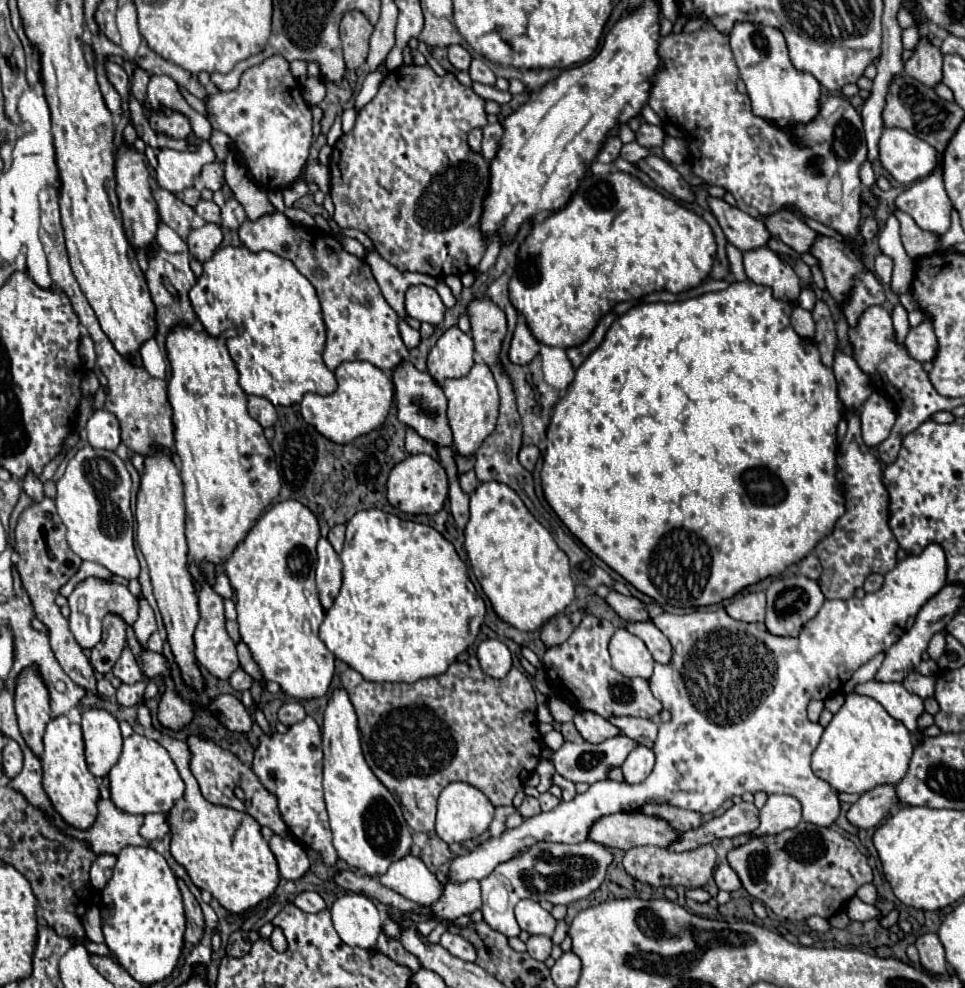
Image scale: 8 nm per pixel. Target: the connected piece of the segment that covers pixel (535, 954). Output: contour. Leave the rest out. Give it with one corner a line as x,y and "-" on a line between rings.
531,936
531,938
527,940
527,954
531,954
531,958
535,958
535,960
539,960
539,962
545,962
545,960
551,956
551,948
553,948
551,938

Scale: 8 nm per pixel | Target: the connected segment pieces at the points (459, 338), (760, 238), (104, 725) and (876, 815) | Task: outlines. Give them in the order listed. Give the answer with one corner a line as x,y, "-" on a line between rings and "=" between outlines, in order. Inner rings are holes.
457,326
449,328
429,352
427,370
433,376
433,382
441,384
447,378
463,378
469,374
473,362
473,342
=
709,196
709,206
725,232
727,240
737,246
741,252
755,250
755,248
767,248
767,242
773,238
767,230
765,222
741,212
739,208
731,208
725,200
717,200
=
99,708
83,712
83,738
85,738
85,756
87,766
93,776
103,778
115,766
121,754
121,730
117,720
=
881,784
869,792
865,792
847,812
847,818
851,824
855,824
857,828
873,828
879,822
883,822
883,818
889,816
891,808
899,804
897,792
893,784

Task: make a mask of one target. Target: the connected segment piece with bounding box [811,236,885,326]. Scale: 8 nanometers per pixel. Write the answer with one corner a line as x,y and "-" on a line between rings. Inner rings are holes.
819,236
813,244
811,254
819,260
819,266
823,270
829,294
837,302
843,302
843,294
847,294
847,306
843,306
843,312
845,312
845,318
847,318
849,326
855,326
855,322
859,322
859,314
863,314
863,310
885,302
885,292
883,292
881,282
875,278
873,272
869,272
863,266
859,256
847,244
841,244
833,238
827,238
827,236

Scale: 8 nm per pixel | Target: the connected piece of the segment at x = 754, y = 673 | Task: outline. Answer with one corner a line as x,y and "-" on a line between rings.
933,542
933,544
925,546
921,554
915,554
915,556
911,554
911,556
907,556
905,560
901,560
893,570
887,572
885,582
883,582
883,588
877,590
877,592
873,592
873,594
865,594
863,600
859,600
859,598
849,598
849,600
827,600
827,602
823,604
823,608
819,610
819,614
817,614
813,620
809,620
809,622
805,624
805,628
801,630
801,636
797,636
797,638
773,636
773,634
769,634
769,632
765,630
765,626
761,626
761,624
737,622
737,620
729,618
727,612
725,612
723,608
713,610
713,612
695,610
695,612
691,612
691,614
681,616
681,632
679,632
679,628
677,628
677,634
675,634
675,616
673,616
673,614
661,614
661,616
653,618
653,624
669,638
669,642
671,642
671,646
673,646
673,662
667,664
667,666
655,664
655,672
653,672
653,676
651,676
651,680
649,680
649,686
651,686
653,696
663,704
663,708
671,712
671,720
659,725
655,746
653,746
653,752
655,752
655,758
657,758
657,760
655,760
655,768
653,768
653,772
647,776
647,780
641,782
641,784
625,784
625,782
613,782
613,780
595,782
593,786
589,786
589,790
587,790
585,794
579,794
575,800
571,800
571,802
559,802
559,806
555,806
553,810
541,812
541,814
537,814
537,816
533,816
533,818
523,820
523,824
521,824
519,828
505,830
501,838
489,838
487,842
483,842
481,846
477,846
473,852
469,852
469,854
465,854
465,856
457,856
457,858
451,862
451,872
449,872
449,878
447,878
447,880
451,880
451,882
465,882
465,880
469,880
469,878
481,880
481,878
485,878
487,874
491,874
493,868
495,868
499,862
511,860
513,856
525,852
531,844
541,842
541,840
547,840
547,842
567,842
567,844
583,842
583,840
587,838
587,832
589,832
591,824
593,824
595,820
599,820
601,816
615,814
615,812
629,812
629,808
639,808
639,806
643,806
643,804
647,804
647,802
671,804
671,806
679,806
679,808
687,808
687,810
695,810
695,812
715,812
715,810
717,810
727,798
731,798
733,794
739,794
739,796
741,796
741,794
745,794
745,792
753,792
753,794
755,794
755,792
763,790
763,792
767,792
767,794
789,794
789,796
795,796
795,798
801,802
801,806
803,806
803,820
805,820
805,822
815,824
815,826
825,826
825,828
831,826
831,824
837,820
841,808
839,808
839,798
837,798
835,790
833,790
827,782
819,780
819,778
813,774
813,770
811,770
811,754
815,752
815,746
819,744
819,738
821,738
821,734
823,734
823,728
821,728
821,724
815,724
815,722
811,722
811,720
807,718
807,704
809,704
809,700
813,700
813,698
825,700
825,698
827,698
829,694
833,694
837,688
841,690
843,684
851,678
851,674
853,674
859,666
867,664
877,652
887,652
887,650
901,638
901,634
905,632
905,622
907,622
907,618
909,618
909,616
915,616
915,614
919,612
919,608
921,608
931,596
935,596
935,594
945,586
945,582
947,582
947,556
945,556
945,552
943,552
943,546
937,544
937,542

